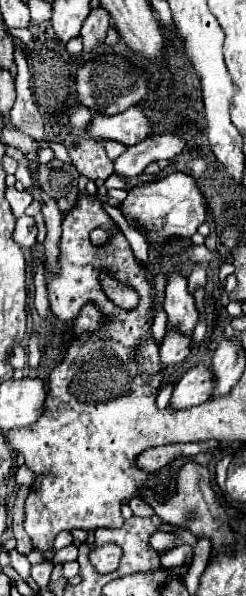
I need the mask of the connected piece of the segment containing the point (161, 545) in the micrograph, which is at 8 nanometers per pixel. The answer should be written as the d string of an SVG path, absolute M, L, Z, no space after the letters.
M154 532L150 536L150 548L152 550L164 550L172 544L172 536L170 534L162 534L162 532Z

